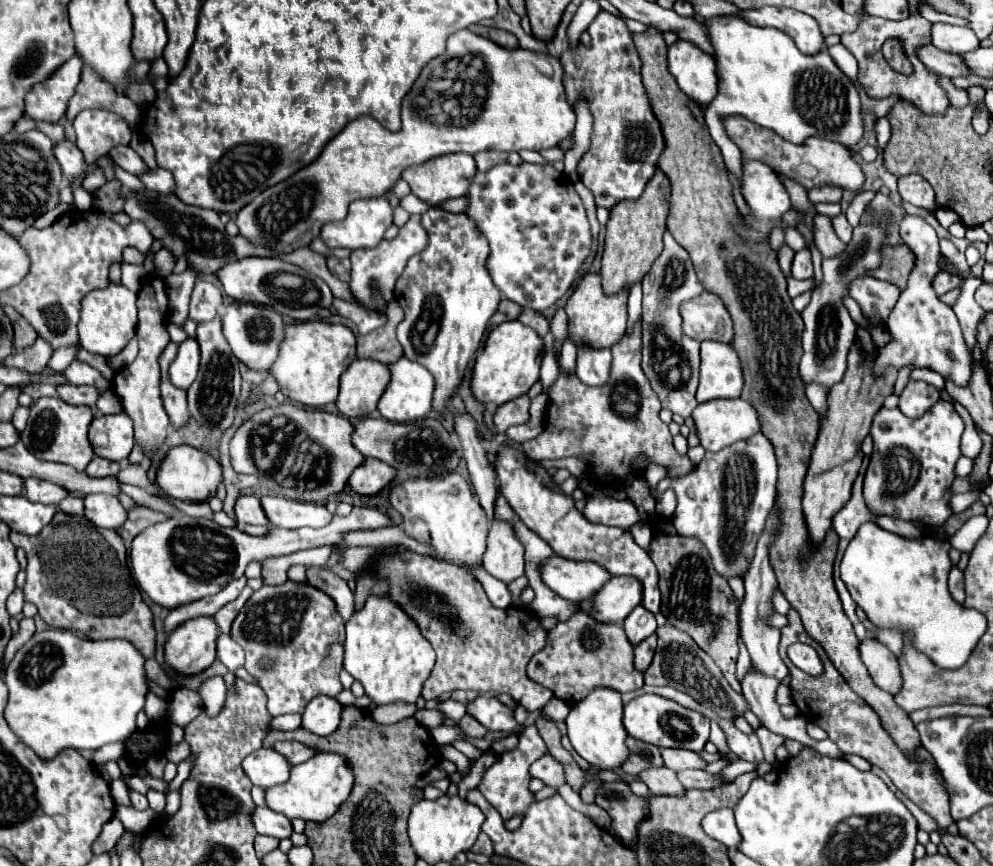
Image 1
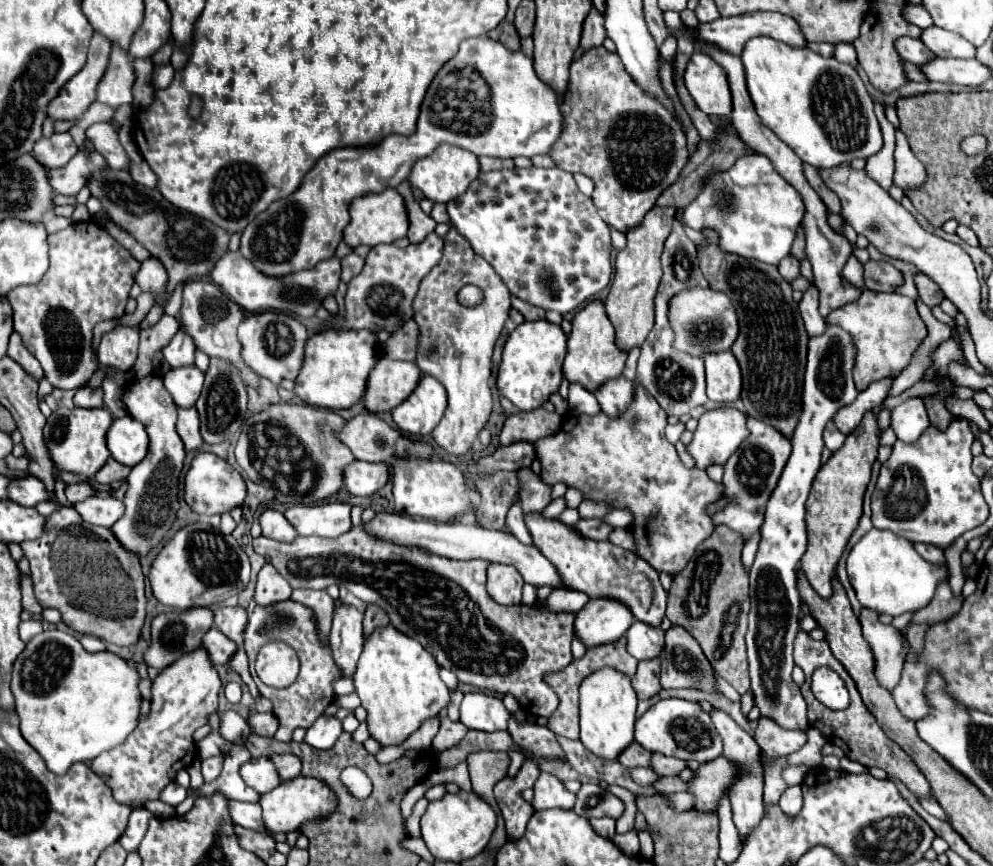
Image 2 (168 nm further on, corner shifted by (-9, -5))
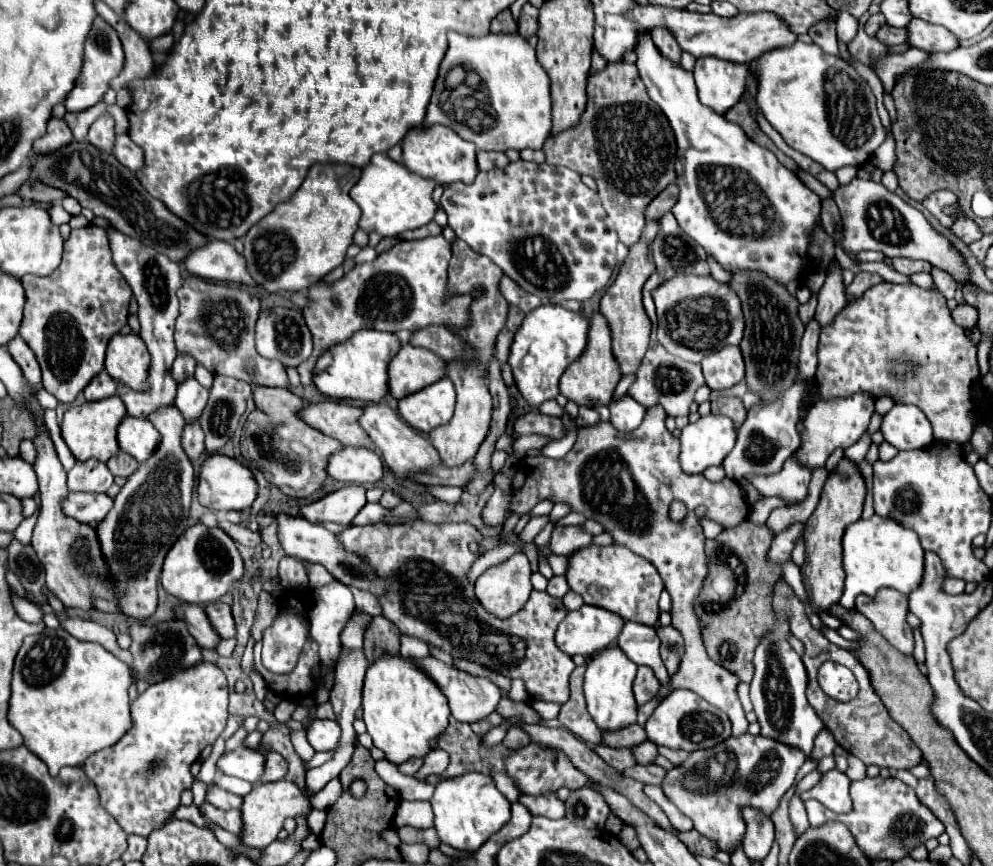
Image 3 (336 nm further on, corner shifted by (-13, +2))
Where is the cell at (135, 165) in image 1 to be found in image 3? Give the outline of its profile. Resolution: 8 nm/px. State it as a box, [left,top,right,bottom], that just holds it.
[88,113,114,151]

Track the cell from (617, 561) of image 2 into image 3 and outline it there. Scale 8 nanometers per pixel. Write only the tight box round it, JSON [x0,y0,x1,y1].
[566,545,664,627]

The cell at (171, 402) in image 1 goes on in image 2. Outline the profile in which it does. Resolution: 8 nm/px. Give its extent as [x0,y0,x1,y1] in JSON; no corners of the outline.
[176,408,204,450]

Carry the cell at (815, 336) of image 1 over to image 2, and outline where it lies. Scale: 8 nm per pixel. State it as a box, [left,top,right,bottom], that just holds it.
[746,324,858,728]

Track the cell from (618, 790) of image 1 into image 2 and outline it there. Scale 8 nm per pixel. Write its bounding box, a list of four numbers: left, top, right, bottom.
[574,784,624,818]

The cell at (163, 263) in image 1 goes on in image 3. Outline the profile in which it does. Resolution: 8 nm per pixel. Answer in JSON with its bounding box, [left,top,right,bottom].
[106,227,182,419]

